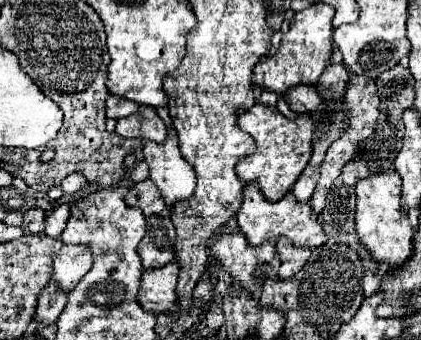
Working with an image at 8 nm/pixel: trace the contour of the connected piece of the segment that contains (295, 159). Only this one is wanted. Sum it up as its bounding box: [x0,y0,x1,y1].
[235,106,313,202]

